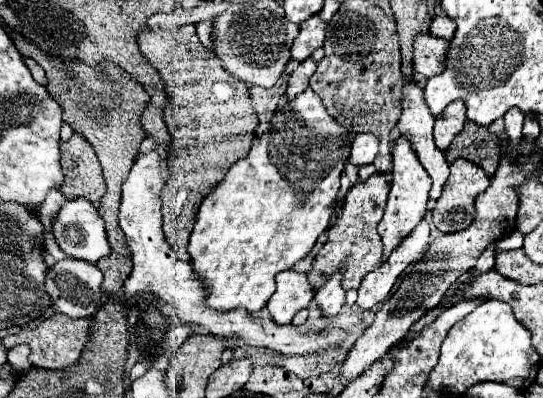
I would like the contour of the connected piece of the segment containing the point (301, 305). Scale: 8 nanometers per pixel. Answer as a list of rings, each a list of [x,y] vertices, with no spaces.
[[[282,271],[276,277],[276,291],[268,301],[270,317],[278,325],[290,325],[294,315],[300,309],[306,309],[314,297],[314,289],[310,289],[308,275],[296,271]]]

